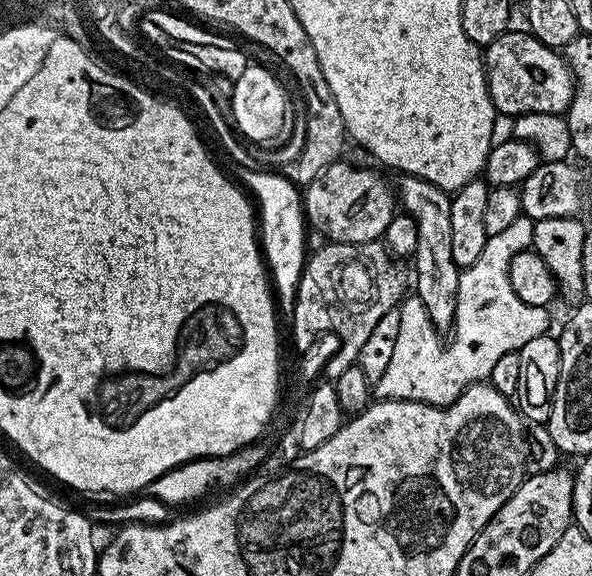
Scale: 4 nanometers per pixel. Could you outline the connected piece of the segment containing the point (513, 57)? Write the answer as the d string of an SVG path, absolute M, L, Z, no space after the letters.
M503 33L489 45L483 46L482 56L488 94L497 114L509 113L512 119L534 112L564 115L572 106L574 82L568 62L557 50L544 45L531 33Z

